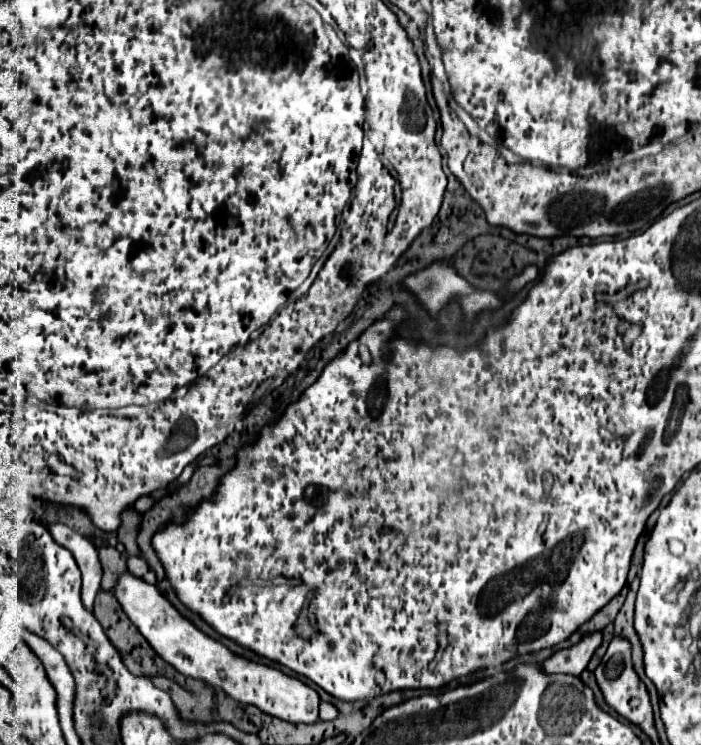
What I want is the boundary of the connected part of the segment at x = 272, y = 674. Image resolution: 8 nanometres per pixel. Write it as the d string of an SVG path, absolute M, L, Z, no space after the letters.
M126 571L118 575L114 595L124 613L128 615L128 619L138 627L138 631L146 637L152 649L156 649L156 653L164 661L168 661L178 673L192 679L200 679L210 687L218 687L238 703L254 705L260 711L278 717L282 721L316 723L320 719L318 717L320 697L314 689L310 689L308 685L294 677L284 675L274 667L232 655L222 643L210 639L208 635L198 631L188 619L184 619L170 605L170 601L156 589L156 585L150 585L144 579Z

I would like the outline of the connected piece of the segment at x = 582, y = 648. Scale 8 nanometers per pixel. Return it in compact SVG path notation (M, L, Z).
M590 633L578 645L554 653L548 661L544 661L542 669L548 675L554 675L554 673L580 675L586 669L592 653L600 643L602 643L602 633Z

